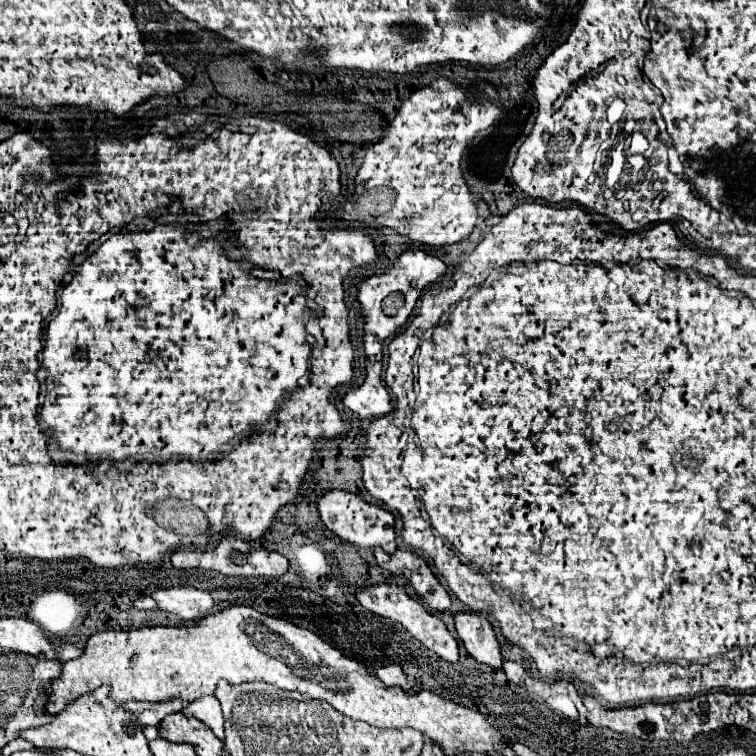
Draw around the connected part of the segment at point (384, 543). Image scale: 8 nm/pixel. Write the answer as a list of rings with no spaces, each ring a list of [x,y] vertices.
[[[330,490],[326,492],[318,502],[318,512],[328,530],[332,530],[342,540],[362,546],[362,548],[376,548],[380,546],[384,552],[394,554],[396,552],[396,532],[394,532],[394,516],[392,512],[380,508],[378,504],[370,504],[358,494],[342,492],[342,490]]]

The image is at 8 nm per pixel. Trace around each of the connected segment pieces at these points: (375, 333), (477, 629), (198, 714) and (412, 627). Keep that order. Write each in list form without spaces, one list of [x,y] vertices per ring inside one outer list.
[[[406,250],[394,262],[394,266],[378,276],[370,276],[358,286],[358,300],[366,310],[366,334],[364,334],[364,350],[382,350],[384,340],[394,334],[414,312],[414,306],[422,294],[422,288],[434,282],[438,276],[446,272],[446,264],[426,254],[424,250]]]
[[[456,614],[456,632],[472,658],[490,668],[502,668],[502,654],[490,622],[478,614]]]
[[[198,698],[190,702],[186,710],[182,710],[186,716],[194,716],[200,722],[204,722],[220,740],[224,740],[224,716],[218,698]]]
[[[378,584],[378,586],[370,586],[362,592],[356,594],[358,602],[378,614],[378,616],[384,616],[388,620],[394,620],[398,624],[402,624],[416,640],[420,640],[426,648],[434,650],[440,658],[444,658],[446,662],[460,662],[460,650],[458,650],[458,642],[452,638],[452,634],[448,632],[448,628],[444,626],[444,622],[440,618],[434,618],[432,612],[428,612],[418,600],[412,600],[404,590],[400,590],[400,586],[396,584]]]

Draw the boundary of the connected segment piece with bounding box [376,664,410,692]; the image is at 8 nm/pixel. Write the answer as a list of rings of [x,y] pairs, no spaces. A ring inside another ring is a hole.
[[[390,664],[390,666],[380,668],[380,670],[376,672],[376,676],[378,676],[384,684],[388,684],[388,686],[400,686],[404,692],[410,690],[410,686],[408,686],[408,682],[406,682],[406,676],[402,674],[402,668],[400,668],[398,664]]]

